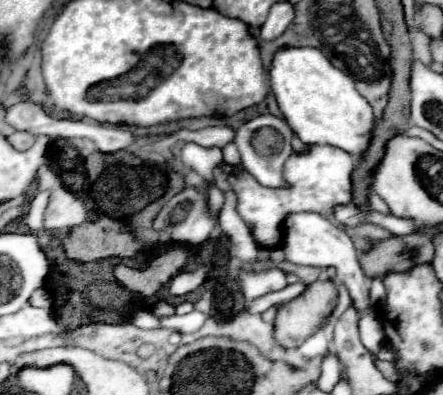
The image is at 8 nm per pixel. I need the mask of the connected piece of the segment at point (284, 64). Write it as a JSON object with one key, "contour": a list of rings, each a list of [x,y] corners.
{"contour":[[[279,48],[271,62],[271,90],[289,128],[305,144],[331,144],[351,154],[367,150],[373,130],[373,110],[357,92],[355,82],[337,70],[317,48]]]}

